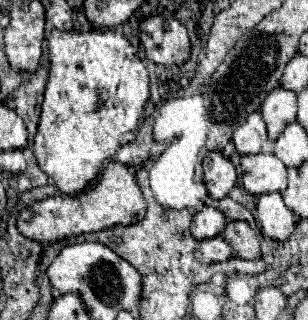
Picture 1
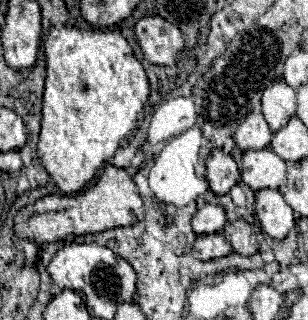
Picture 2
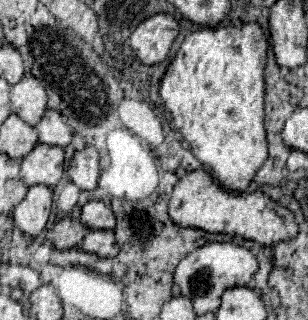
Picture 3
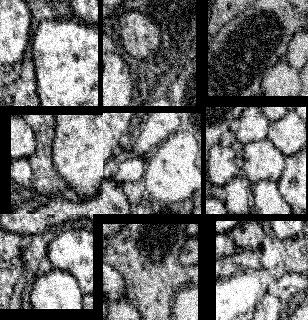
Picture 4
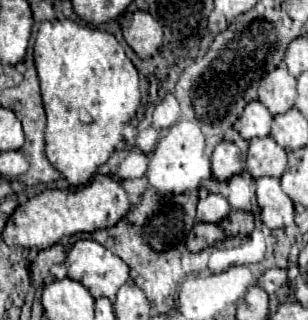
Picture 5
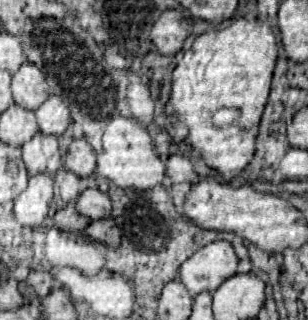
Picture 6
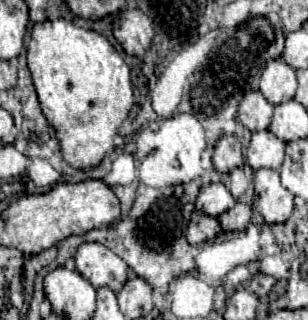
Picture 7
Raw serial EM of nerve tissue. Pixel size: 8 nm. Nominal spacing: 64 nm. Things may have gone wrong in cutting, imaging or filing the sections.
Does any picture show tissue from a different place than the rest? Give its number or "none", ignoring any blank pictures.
none

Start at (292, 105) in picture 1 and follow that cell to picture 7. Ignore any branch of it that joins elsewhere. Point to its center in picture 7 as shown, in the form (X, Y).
(278, 79)

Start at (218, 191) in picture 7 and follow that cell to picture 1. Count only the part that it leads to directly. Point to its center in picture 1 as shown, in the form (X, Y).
(210, 223)

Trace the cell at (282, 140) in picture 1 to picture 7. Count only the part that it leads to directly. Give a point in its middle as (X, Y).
(291, 122)

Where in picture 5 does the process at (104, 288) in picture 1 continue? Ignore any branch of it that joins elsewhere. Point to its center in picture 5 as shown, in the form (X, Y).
(102, 273)

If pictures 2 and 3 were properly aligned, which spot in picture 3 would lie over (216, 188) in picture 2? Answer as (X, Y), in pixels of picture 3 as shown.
(91, 188)

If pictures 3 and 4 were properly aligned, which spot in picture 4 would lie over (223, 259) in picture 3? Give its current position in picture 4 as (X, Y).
(74, 247)

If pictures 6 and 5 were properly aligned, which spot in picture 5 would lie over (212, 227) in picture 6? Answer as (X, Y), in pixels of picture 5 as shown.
(95, 227)

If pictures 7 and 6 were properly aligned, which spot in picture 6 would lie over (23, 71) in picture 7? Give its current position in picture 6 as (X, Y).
(284, 71)

